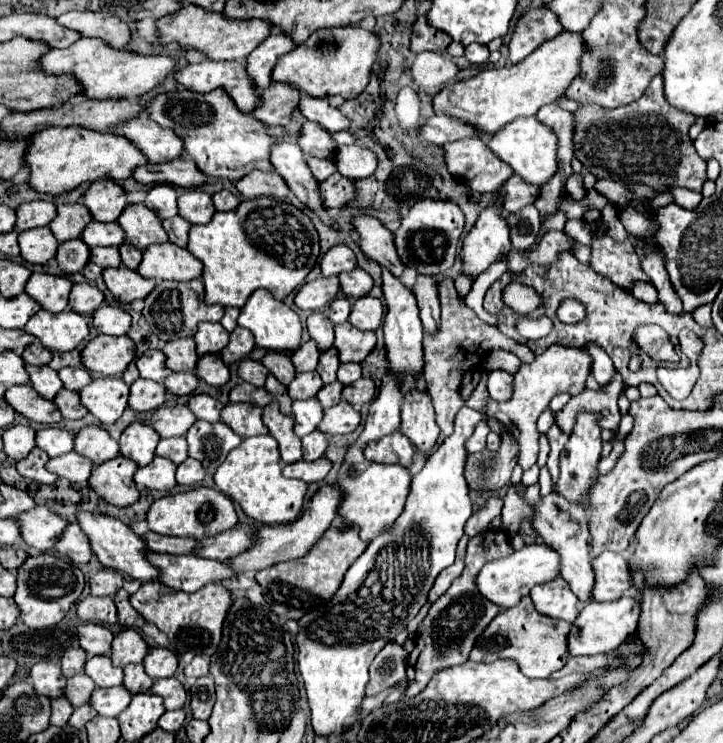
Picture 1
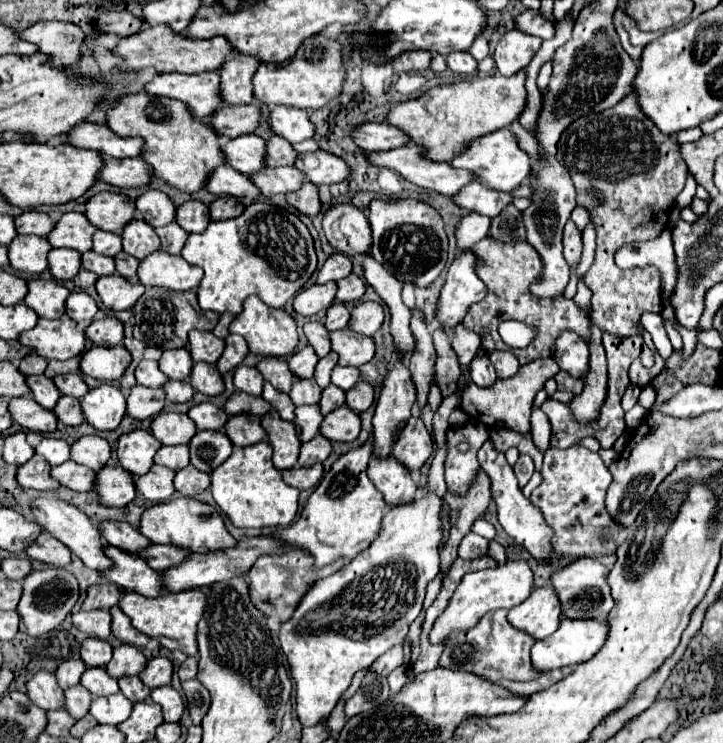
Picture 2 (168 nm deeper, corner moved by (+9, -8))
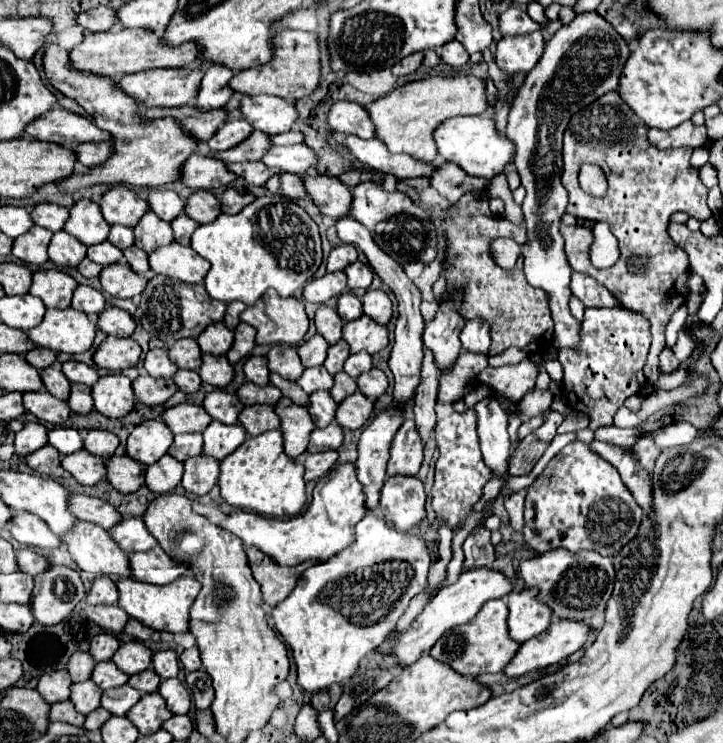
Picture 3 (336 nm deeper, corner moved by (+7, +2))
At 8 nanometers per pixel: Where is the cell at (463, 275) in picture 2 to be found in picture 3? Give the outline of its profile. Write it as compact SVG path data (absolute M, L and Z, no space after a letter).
M444 300L438 306L436 318L424 328L424 348L432 352L438 372L450 370L462 348L458 334L464 326L464 318L454 308L456 304Z

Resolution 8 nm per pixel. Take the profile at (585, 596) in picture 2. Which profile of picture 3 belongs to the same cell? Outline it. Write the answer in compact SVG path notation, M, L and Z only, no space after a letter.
M554 548L524 560L516 578L524 582L524 588L538 588L538 600L546 602L546 606L554 612L554 618L588 624L596 614L606 610L606 602L614 588L614 566L610 558L604 558L598 552L570 552L566 548Z

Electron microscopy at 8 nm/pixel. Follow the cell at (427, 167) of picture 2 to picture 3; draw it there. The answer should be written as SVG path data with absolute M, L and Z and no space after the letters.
M346 136L344 140L346 150L366 168L382 174L392 174L400 180L406 178L418 178L418 176L430 176L434 170L432 164L424 164L420 160L414 160L406 154L390 154L386 146L378 140L362 140L358 136Z

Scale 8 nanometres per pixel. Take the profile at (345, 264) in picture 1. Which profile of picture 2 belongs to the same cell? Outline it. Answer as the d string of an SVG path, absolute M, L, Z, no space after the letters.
M334 252L332 256L326 258L326 262L322 264L320 272L318 272L318 282L326 284L326 282L336 282L344 276L348 276L352 272L352 262L348 256Z

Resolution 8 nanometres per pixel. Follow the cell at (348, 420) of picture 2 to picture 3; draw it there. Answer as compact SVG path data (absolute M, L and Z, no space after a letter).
M354 392L352 396L348 396L340 406L338 406L338 412L336 412L336 422L342 426L342 428L348 428L348 430L358 430L362 428L370 416L374 412L374 402L368 400L366 396L362 396L362 392Z

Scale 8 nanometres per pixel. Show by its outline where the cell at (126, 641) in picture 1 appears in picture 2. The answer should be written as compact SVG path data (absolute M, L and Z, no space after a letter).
M120 644L114 648L114 656L106 666L106 672L112 678L122 678L122 676L134 676L146 666L144 654L136 646Z

